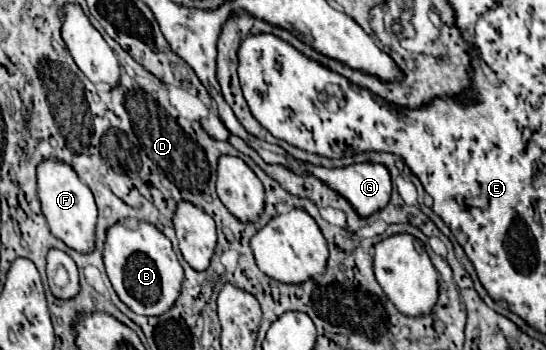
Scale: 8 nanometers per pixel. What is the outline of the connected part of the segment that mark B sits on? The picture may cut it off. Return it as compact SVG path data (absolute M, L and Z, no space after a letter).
M122 223L112 225L106 237L104 265L120 301L138 315L158 317L166 313L180 295L184 271L172 251L172 243L154 225L142 223L140 231L128 231Z

